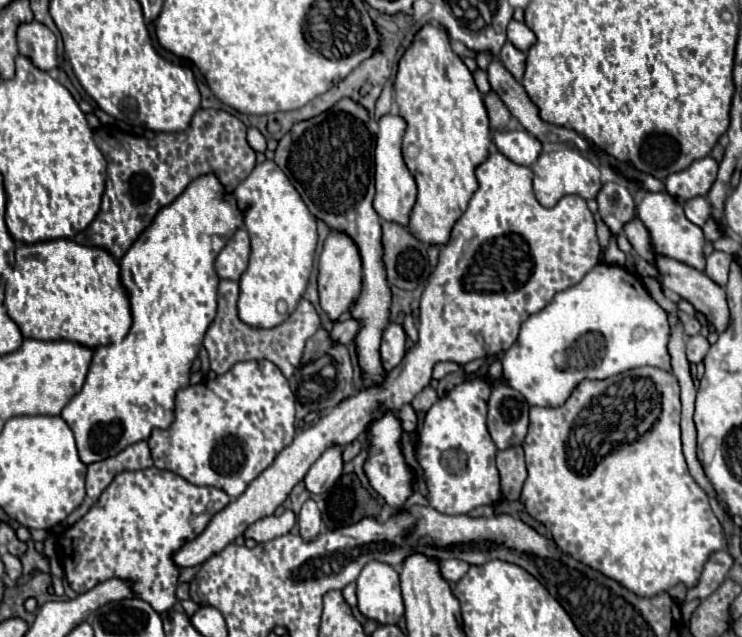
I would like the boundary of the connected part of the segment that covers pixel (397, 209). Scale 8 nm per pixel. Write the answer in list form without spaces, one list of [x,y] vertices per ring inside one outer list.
[[[386,115],[380,119],[378,139],[376,139],[376,151],[374,151],[374,165],[376,165],[376,197],[374,197],[374,209],[384,221],[394,221],[398,225],[408,227],[410,223],[410,209],[416,201],[416,183],[410,171],[404,165],[402,159],[402,137],[406,131],[406,121],[400,115]]]

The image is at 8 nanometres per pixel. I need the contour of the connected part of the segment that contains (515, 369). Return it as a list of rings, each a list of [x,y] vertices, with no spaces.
[[[598,263],[578,285],[556,293],[542,311],[530,315],[522,323],[518,341],[502,357],[504,381],[512,389],[520,391],[530,405],[558,407],[568,401],[570,393],[584,379],[608,379],[642,365],[654,365],[670,371],[670,357],[666,351],[668,335],[670,327],[666,313],[652,297],[644,297],[640,277],[628,273],[624,267]]]

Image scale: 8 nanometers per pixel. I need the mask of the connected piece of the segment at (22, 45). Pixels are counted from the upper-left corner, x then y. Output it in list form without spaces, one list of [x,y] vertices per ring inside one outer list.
[[[32,21],[20,23],[18,27],[18,49],[22,55],[32,57],[34,65],[42,71],[50,71],[58,65],[56,61],[56,35],[46,25]]]

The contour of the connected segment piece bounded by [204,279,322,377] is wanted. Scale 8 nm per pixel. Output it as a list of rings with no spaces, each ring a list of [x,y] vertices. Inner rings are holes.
[[[228,279],[220,281],[220,285],[218,285],[218,315],[212,321],[212,325],[208,327],[206,337],[204,337],[204,347],[208,351],[212,371],[222,375],[238,361],[268,359],[286,377],[292,377],[294,369],[300,363],[304,343],[322,327],[322,319],[316,313],[314,305],[306,297],[302,297],[302,301],[298,303],[296,311],[282,325],[276,325],[274,329],[254,329],[252,325],[246,325],[238,317],[238,293],[240,293],[238,281],[228,281]]]

